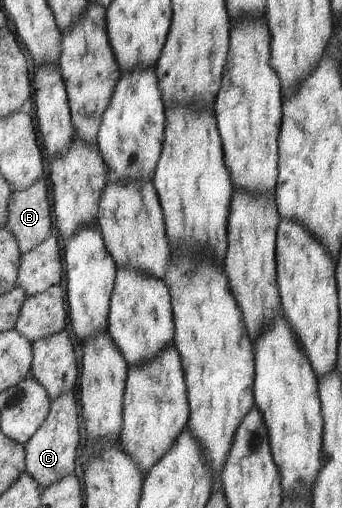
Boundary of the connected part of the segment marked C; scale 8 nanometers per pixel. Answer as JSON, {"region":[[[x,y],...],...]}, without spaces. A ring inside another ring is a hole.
{"region":[[[73,392],[65,393],[52,401],[49,418],[46,419],[37,434],[25,444],[27,471],[42,490],[52,487],[53,484],[67,476],[79,473],[76,468],[76,458],[78,458],[78,446],[84,440],[83,434],[78,432],[80,430],[80,424],[78,424],[80,412],[78,412],[78,404],[76,404]]]}

